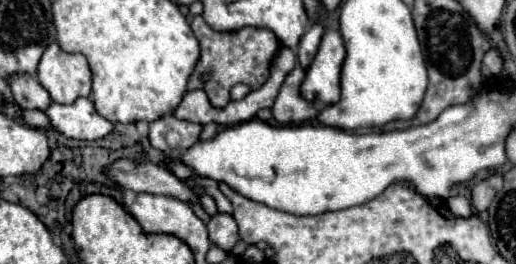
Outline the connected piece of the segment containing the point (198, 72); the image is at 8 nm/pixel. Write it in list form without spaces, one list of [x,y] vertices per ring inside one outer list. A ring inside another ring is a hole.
[[[195,16],[191,30],[201,44],[201,58],[189,78],[189,90],[205,90],[211,106],[223,108],[229,104],[229,92],[235,84],[247,84],[251,90],[263,86],[269,74],[269,62],[279,50],[279,40],[271,30],[241,28],[237,32],[215,32],[207,26],[203,16]],[[203,76],[207,76],[207,80],[203,80]]]

